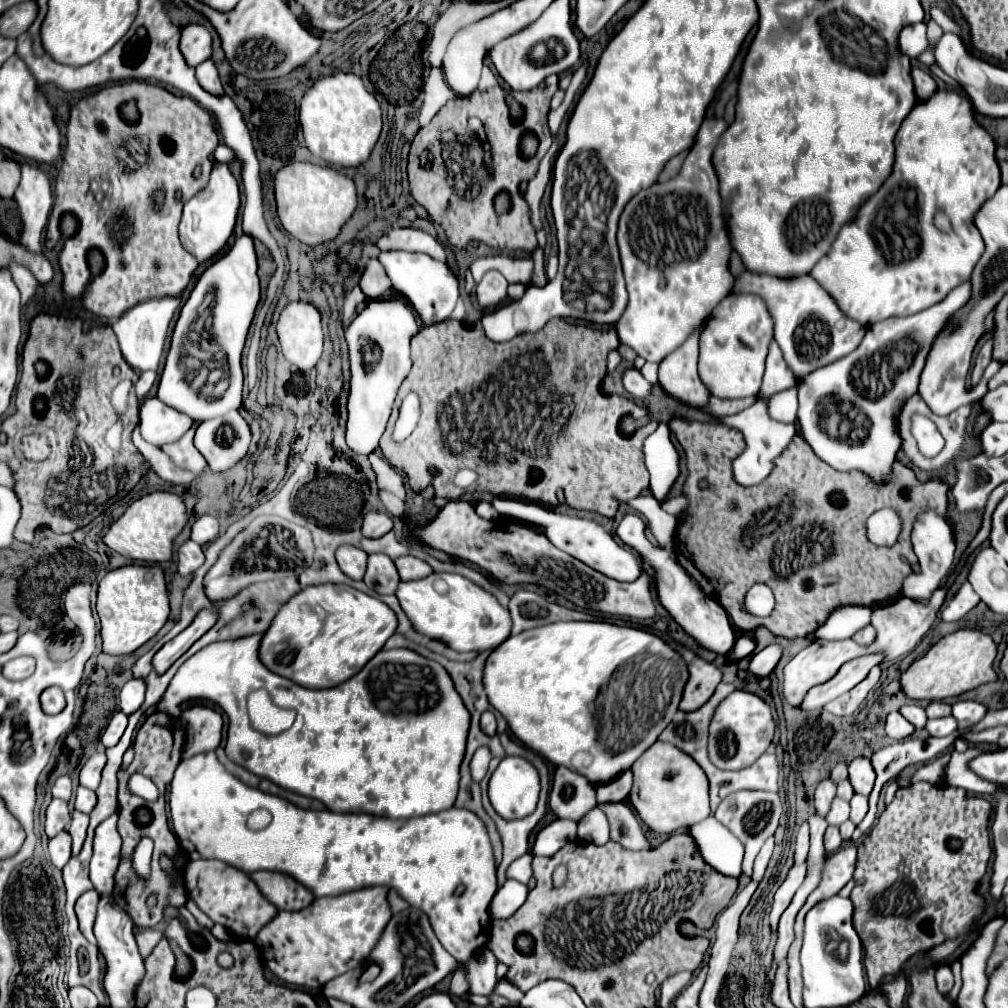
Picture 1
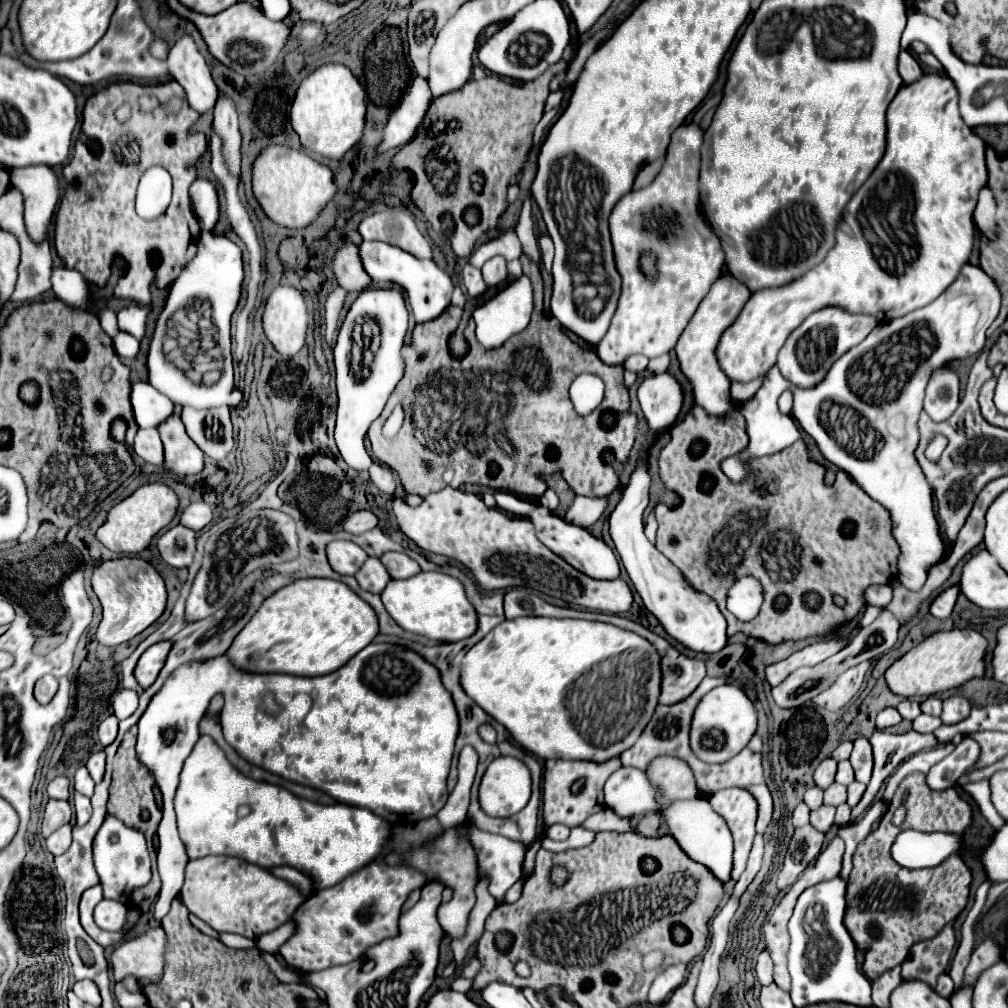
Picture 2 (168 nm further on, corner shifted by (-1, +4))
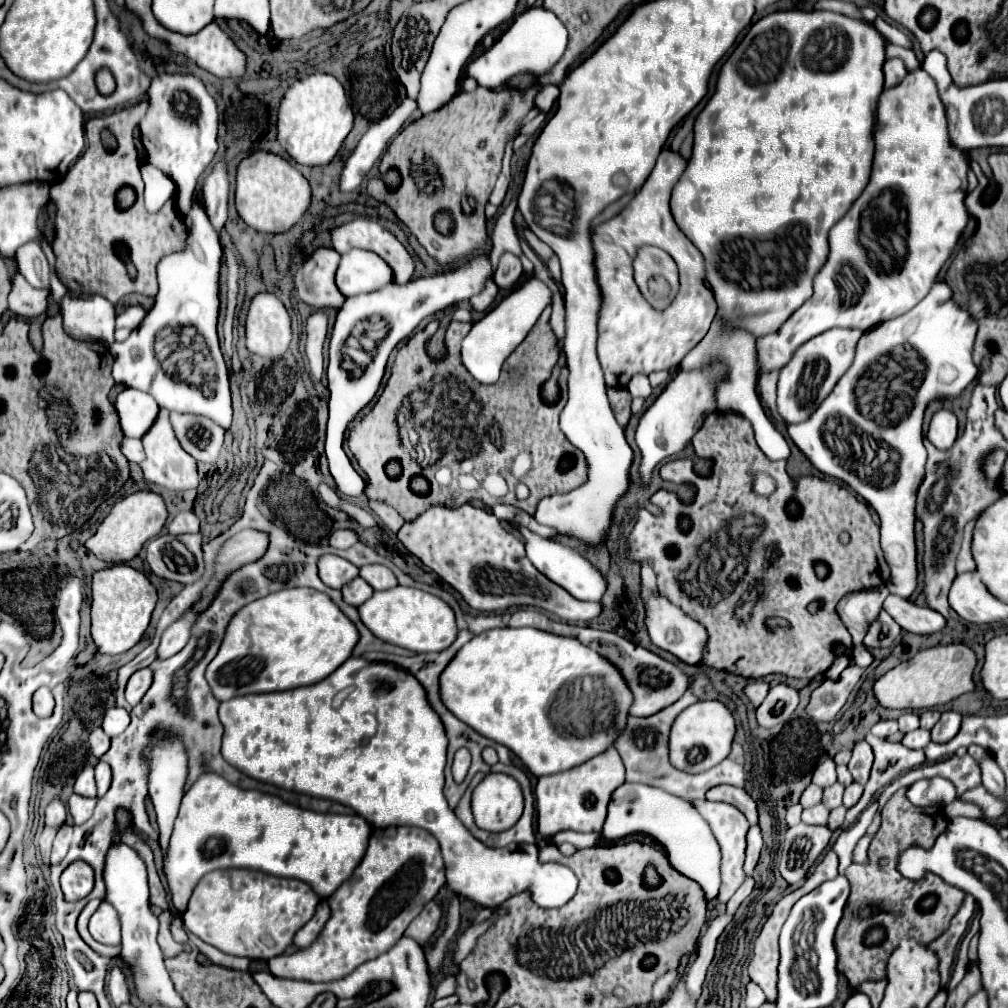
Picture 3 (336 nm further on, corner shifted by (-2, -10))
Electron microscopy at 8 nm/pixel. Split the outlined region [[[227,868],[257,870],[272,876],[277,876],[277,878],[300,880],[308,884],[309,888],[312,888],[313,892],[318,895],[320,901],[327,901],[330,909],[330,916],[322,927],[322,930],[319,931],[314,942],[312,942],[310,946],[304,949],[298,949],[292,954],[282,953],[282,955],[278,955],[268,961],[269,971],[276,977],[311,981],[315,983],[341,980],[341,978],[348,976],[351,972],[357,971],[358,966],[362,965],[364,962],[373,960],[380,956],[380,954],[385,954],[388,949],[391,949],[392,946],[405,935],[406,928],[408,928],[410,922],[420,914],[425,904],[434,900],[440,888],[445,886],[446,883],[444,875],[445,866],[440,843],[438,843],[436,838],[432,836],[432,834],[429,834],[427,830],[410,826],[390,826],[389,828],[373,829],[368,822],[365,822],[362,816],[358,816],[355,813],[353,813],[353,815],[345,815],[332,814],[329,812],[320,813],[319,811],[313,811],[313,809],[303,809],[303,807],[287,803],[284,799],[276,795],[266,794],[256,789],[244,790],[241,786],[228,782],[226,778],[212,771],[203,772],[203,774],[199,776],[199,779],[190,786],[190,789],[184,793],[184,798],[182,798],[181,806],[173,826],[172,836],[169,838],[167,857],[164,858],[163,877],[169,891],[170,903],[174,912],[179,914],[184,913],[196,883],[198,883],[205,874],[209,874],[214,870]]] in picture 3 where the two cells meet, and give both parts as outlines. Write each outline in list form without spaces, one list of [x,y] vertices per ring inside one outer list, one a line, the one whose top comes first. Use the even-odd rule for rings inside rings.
[[[212,771],[203,772],[185,791],[167,857],[164,882],[174,912],[183,914],[196,883],[214,870],[243,868],[300,880],[327,901],[362,862],[373,827],[362,816],[320,813],[287,803],[279,796],[244,790]]]
[[[410,826],[373,829],[366,855],[356,871],[327,899],[330,916],[317,938],[304,949],[268,961],[274,976],[315,983],[341,980],[358,966],[385,954],[405,935],[408,925],[445,886],[440,843],[427,830]]]

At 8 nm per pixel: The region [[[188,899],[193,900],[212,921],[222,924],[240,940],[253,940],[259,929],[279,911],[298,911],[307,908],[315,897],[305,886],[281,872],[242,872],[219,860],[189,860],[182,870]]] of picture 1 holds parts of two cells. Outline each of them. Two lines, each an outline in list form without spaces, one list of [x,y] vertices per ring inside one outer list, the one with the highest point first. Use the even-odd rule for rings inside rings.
[[[213,859],[189,860],[182,870],[182,877],[188,899],[193,900],[212,921],[222,924],[226,930],[239,936],[240,940],[253,940],[259,929],[279,912],[264,898],[247,872],[242,872],[226,862]]]
[[[251,872],[249,877],[278,911],[298,911],[315,899],[305,886],[281,872]]]

